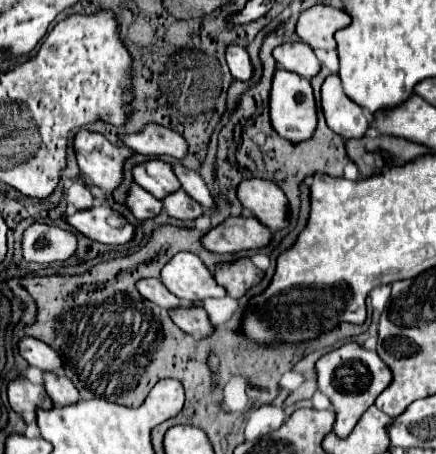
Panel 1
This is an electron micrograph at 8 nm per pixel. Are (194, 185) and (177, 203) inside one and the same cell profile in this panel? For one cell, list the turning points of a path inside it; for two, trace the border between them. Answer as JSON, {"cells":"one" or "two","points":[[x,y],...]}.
{"cells":"two","points":[[182,188],[186,191],[186,194],[190,195],[190,198],[193,198],[195,201],[197,201],[197,203],[200,203],[204,207],[204,210]]}

